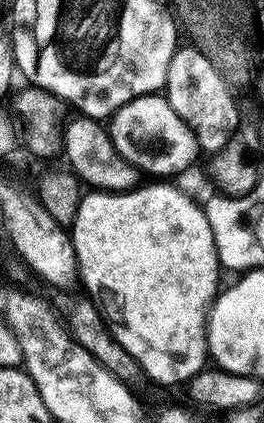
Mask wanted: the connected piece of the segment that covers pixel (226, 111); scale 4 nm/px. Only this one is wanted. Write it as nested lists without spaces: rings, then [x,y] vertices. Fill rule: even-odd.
[[[178,47],[171,59],[171,67],[167,67],[164,96],[169,98],[171,107],[175,107],[175,115],[179,115],[192,129],[201,129],[205,133],[205,145],[209,145],[206,154],[221,152],[221,137],[225,133],[231,136],[239,124],[237,105],[233,102],[234,90],[222,76],[222,71],[200,48],[185,49]]]

